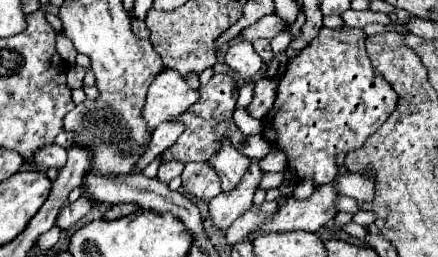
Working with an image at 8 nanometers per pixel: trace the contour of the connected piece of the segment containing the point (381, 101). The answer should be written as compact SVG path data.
M322 27L318 37L286 65L274 107L262 123L264 137L288 153L288 167L296 169L298 179L312 177L316 185L332 183L338 175L336 155L360 149L396 109L396 91L372 69L364 41L362 29Z

